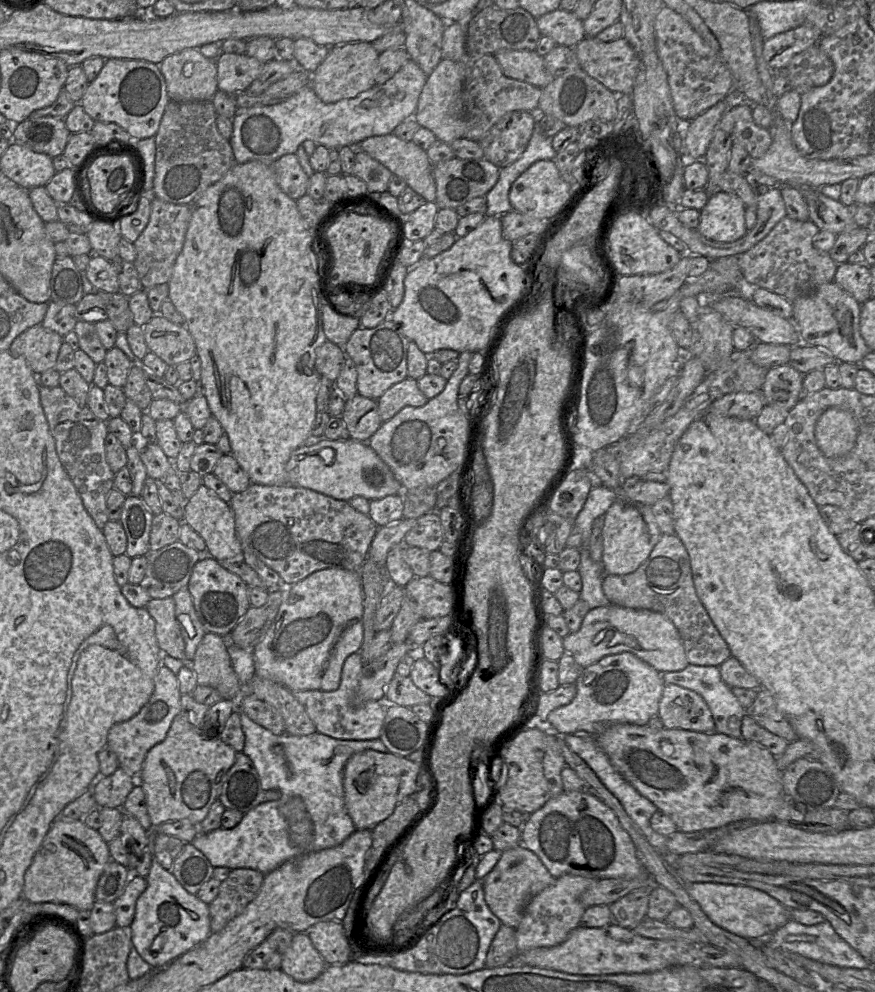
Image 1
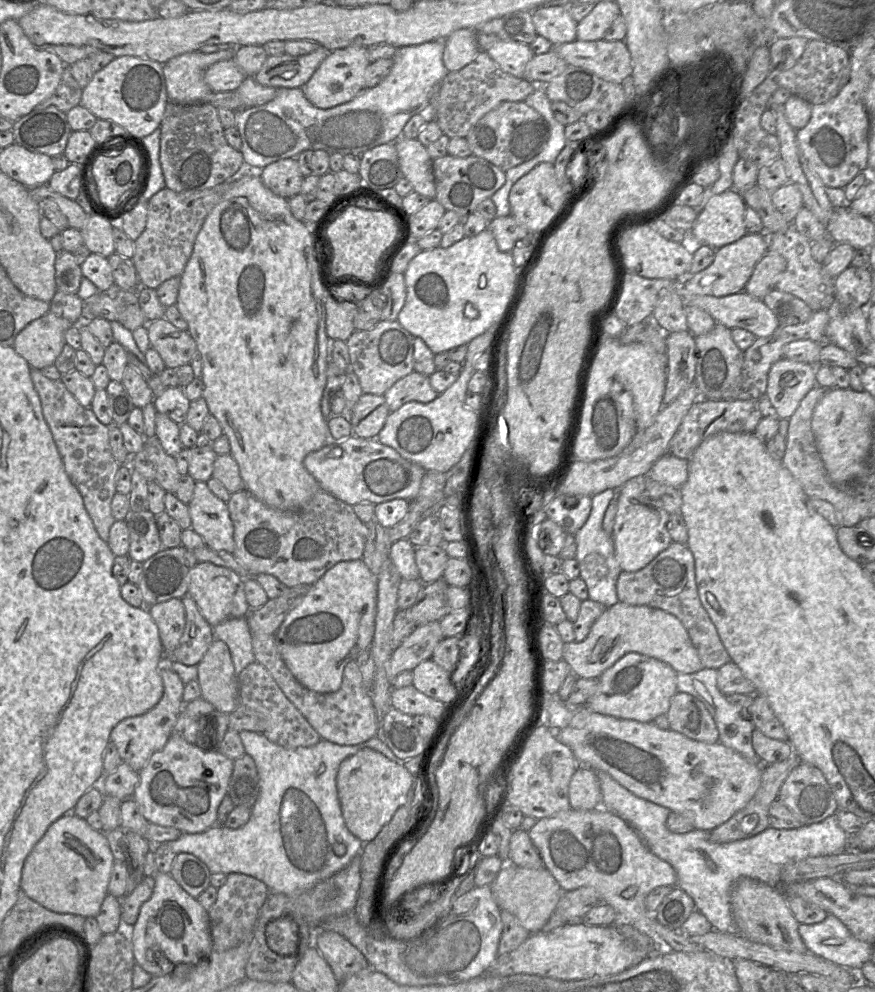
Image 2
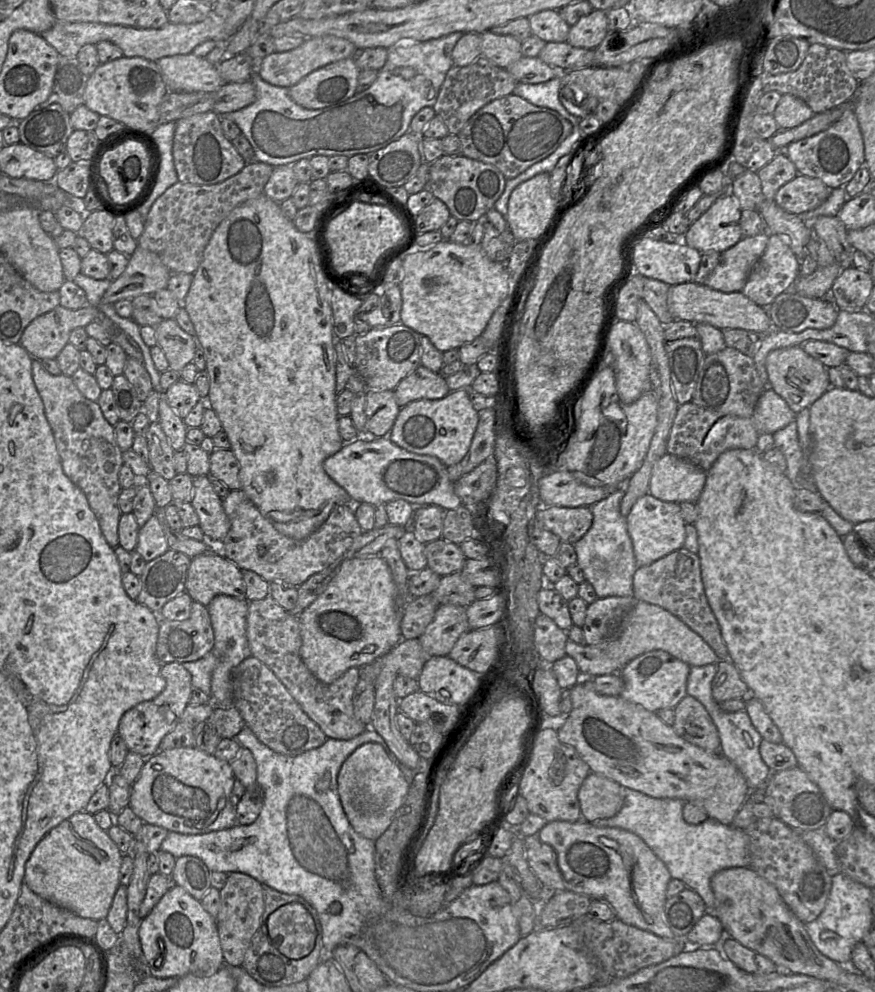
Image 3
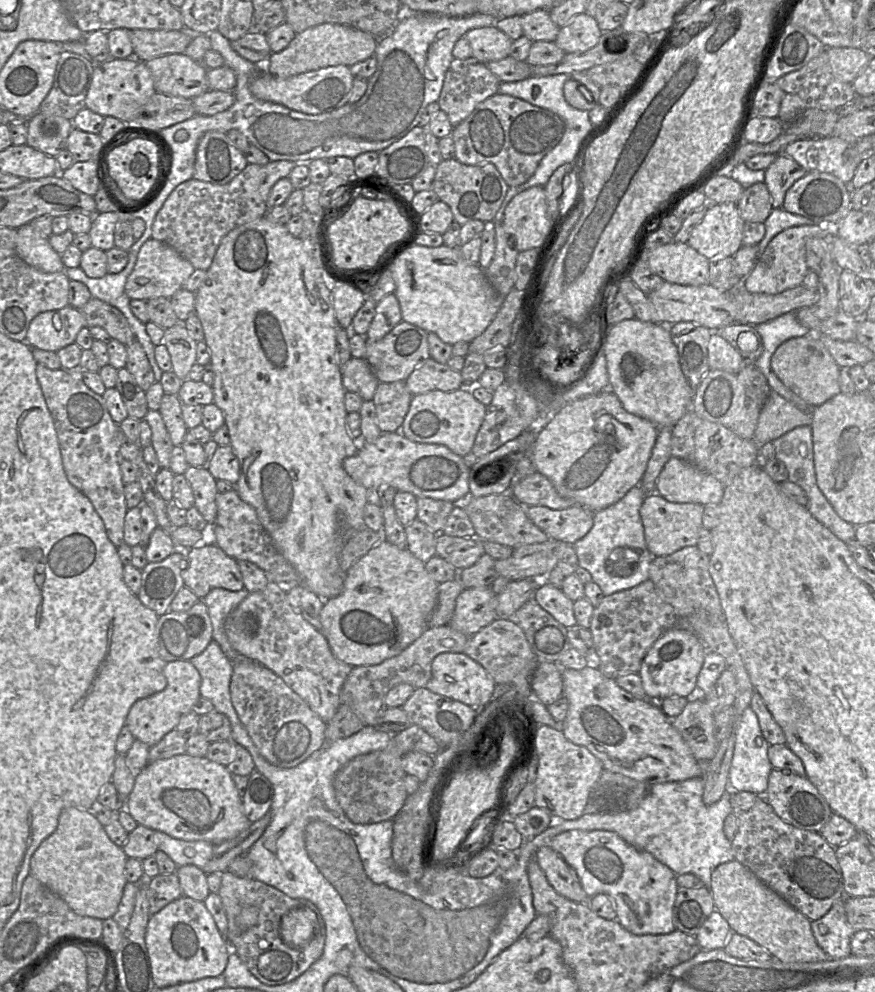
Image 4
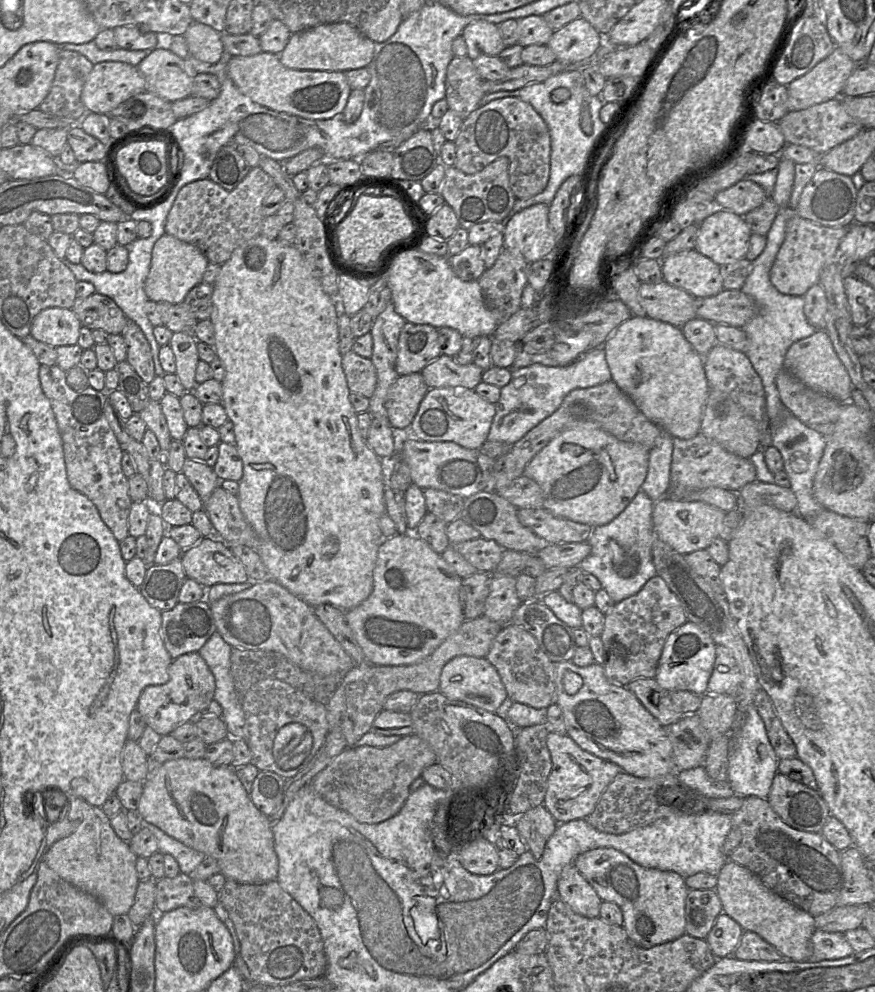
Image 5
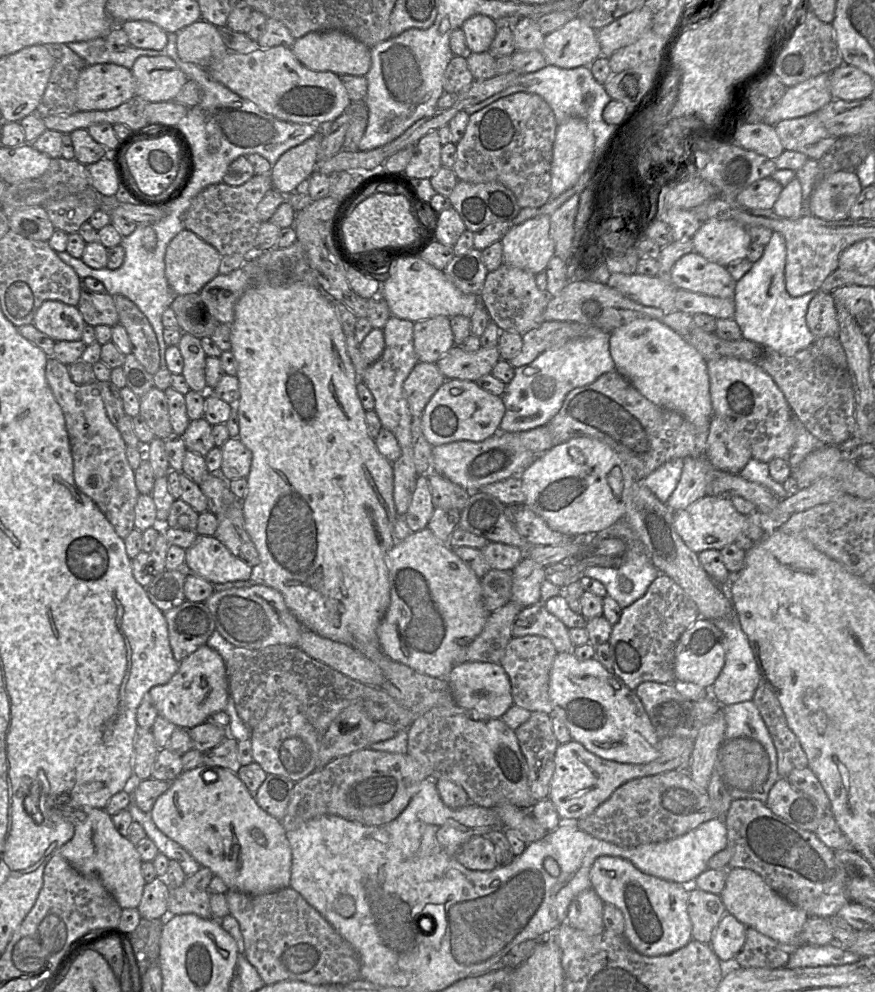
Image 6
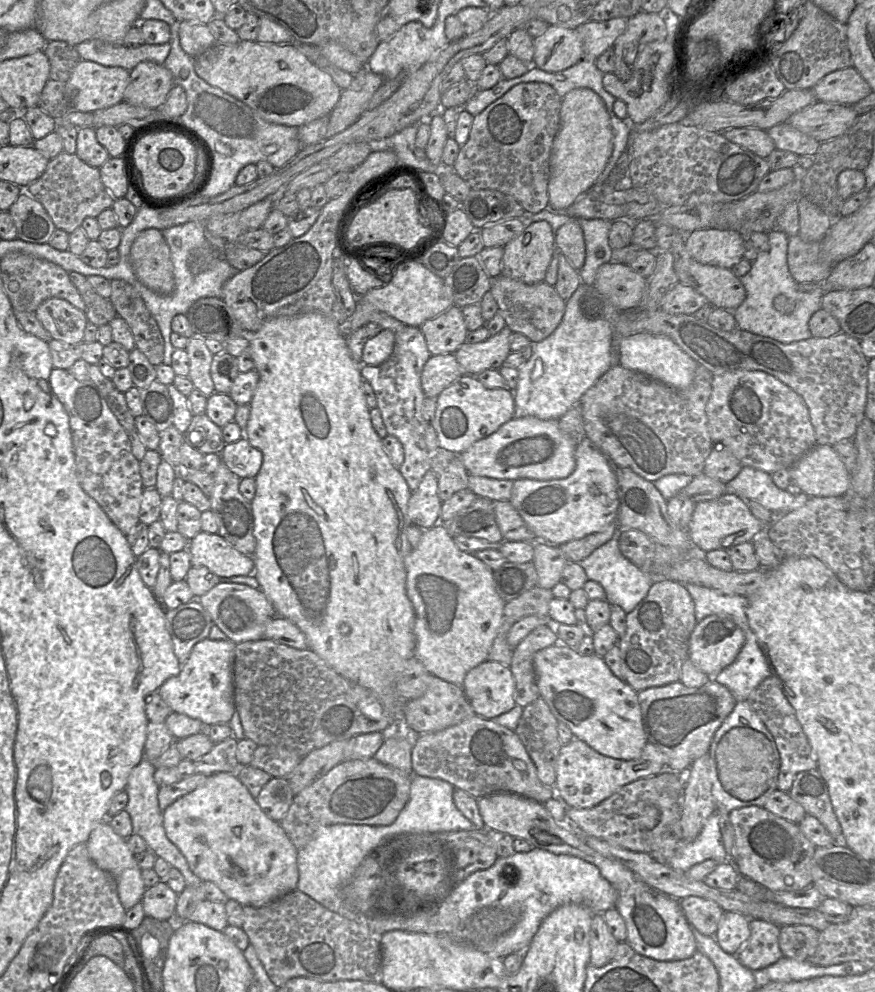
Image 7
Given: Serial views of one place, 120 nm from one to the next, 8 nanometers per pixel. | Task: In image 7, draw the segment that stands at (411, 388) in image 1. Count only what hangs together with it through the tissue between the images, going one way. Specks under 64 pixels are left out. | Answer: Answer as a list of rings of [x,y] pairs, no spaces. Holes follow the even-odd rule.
[[[505,327],[485,341],[475,344],[463,343],[454,353],[463,373],[476,376],[485,370],[498,370],[503,366],[511,353],[510,336],[512,333],[508,327]]]

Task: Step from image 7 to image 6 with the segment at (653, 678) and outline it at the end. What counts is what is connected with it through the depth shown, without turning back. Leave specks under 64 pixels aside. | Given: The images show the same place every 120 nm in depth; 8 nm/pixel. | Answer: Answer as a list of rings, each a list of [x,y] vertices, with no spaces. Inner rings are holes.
[[[659,574],[643,597],[622,609],[619,621],[612,625],[608,643],[612,653],[612,673],[631,690],[643,682],[673,684],[675,647],[683,632],[698,618],[695,602],[667,575]]]

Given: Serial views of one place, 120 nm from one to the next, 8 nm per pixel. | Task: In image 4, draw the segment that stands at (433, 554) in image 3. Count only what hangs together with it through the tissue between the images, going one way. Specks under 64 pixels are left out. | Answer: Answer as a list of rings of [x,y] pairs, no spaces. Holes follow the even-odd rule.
[[[437,534],[436,555],[440,556],[457,570],[474,565],[485,554],[483,541],[475,537],[453,537]]]

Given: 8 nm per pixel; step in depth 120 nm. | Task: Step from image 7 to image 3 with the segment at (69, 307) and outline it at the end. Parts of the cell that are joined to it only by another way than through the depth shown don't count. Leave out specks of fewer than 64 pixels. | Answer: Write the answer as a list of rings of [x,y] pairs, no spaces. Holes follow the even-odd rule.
[[[90,304],[76,310],[58,305],[30,322],[20,338],[20,345],[34,359],[56,359],[69,342],[71,331],[97,320],[99,312]]]

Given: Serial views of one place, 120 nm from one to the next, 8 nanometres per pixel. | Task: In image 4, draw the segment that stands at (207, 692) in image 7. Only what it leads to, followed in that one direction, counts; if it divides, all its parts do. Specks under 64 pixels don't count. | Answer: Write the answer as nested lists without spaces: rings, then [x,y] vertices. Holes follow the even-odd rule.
[[[189,660],[167,662],[163,672],[167,679],[166,688],[134,703],[125,721],[125,726],[135,740],[149,747],[156,745],[167,733],[174,730],[181,717],[193,711],[193,706],[201,697],[201,676]]]

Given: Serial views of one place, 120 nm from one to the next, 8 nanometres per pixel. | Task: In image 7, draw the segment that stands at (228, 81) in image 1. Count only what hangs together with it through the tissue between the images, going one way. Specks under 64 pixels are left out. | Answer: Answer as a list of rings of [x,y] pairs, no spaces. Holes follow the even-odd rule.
[[[142,61],[129,72],[123,101],[132,105],[159,109],[175,85],[172,73],[152,61]]]

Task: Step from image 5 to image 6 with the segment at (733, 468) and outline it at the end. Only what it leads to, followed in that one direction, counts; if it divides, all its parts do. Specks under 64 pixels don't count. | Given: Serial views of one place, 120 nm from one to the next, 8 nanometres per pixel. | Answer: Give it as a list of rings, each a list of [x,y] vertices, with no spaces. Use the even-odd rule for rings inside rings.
[[[705,455],[684,458],[680,480],[667,502],[670,510],[676,512],[686,509],[706,496],[707,484],[715,469]]]

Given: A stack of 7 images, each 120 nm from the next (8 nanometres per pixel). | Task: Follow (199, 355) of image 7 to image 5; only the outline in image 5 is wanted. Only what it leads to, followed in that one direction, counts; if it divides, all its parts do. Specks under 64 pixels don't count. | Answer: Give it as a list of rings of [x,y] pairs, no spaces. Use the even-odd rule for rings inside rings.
[[[175,332],[168,344],[175,356],[175,374],[187,392],[192,392],[198,385],[195,380],[196,368],[200,360],[197,343],[198,340],[193,334]]]

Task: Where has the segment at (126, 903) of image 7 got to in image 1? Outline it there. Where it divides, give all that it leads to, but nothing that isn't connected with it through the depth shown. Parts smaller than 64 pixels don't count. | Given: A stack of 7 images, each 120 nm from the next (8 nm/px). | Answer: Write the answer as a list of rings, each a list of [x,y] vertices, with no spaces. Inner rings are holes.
[[[56,820],[24,875],[22,896],[30,902],[68,904],[79,911],[90,911],[95,903],[95,890],[105,866],[111,861],[108,843],[99,832],[86,826],[82,820]]]

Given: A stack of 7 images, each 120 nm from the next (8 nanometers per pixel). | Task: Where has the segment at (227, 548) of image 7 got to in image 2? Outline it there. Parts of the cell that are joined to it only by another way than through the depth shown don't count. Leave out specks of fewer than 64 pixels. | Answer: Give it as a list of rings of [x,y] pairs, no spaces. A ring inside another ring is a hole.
[[[198,562],[190,569],[187,595],[195,601],[212,627],[228,619],[246,617],[251,611],[244,591],[244,579],[233,570],[211,562]]]

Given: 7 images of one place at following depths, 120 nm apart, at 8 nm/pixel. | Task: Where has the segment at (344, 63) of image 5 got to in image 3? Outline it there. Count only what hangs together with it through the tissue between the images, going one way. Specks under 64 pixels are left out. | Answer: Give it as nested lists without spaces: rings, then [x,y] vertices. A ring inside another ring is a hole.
[[[333,35],[306,38],[304,42],[295,49],[286,52],[275,51],[259,60],[257,65],[257,73],[269,84],[290,88],[311,72],[330,63],[345,58],[355,57],[358,51],[359,50],[356,46],[350,41]]]

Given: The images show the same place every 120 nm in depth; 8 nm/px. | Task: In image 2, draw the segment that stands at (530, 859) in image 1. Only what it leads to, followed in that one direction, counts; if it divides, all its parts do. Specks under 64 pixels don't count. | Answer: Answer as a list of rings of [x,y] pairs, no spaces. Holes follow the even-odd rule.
[[[506,863],[490,884],[493,896],[501,908],[513,914],[531,934],[542,931],[553,914],[563,890],[548,869],[522,868]]]

